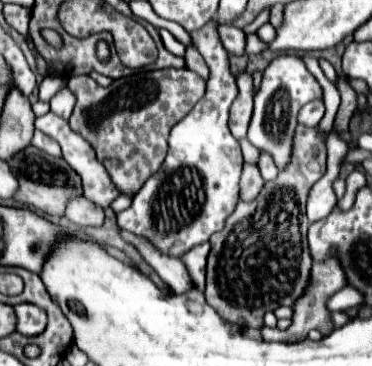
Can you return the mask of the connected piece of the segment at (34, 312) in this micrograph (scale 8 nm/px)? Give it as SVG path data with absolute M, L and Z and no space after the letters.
M16 304L16 332L24 336L38 336L46 328L46 312L34 304Z

